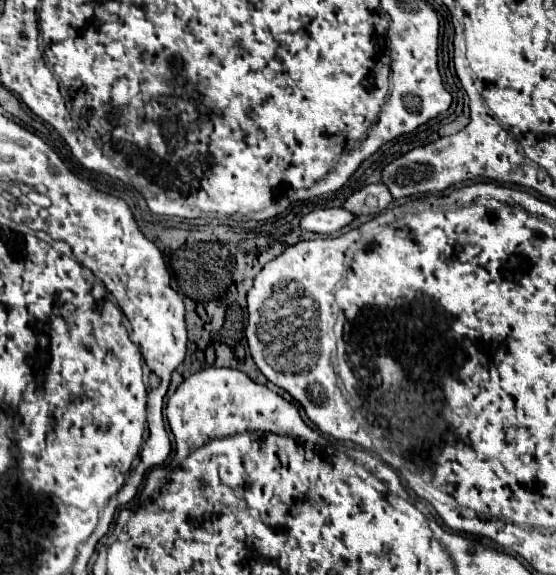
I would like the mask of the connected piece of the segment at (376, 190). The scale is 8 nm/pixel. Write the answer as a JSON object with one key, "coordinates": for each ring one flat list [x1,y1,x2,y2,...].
{"coordinates":[[378,183,366,185,360,191,356,191,344,201,342,207,354,215,378,215,388,207,390,201,392,201,390,191,382,183]]}

